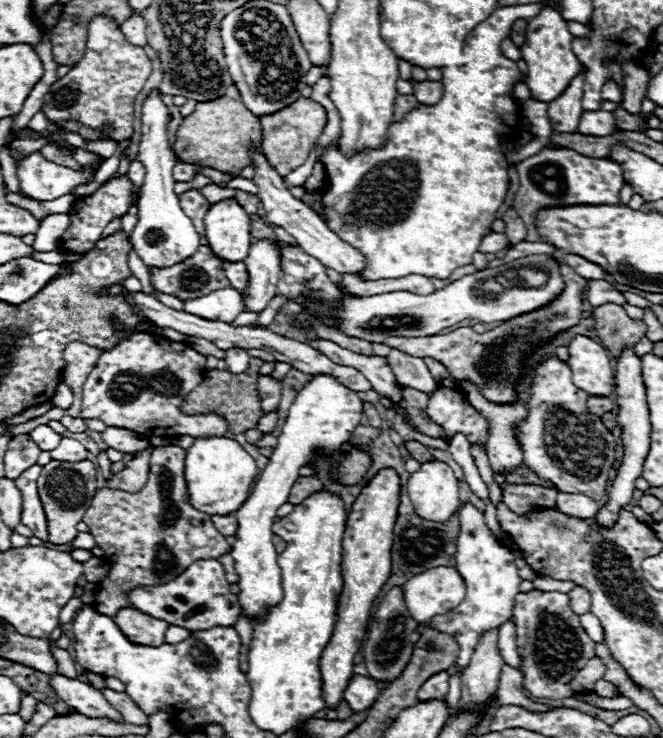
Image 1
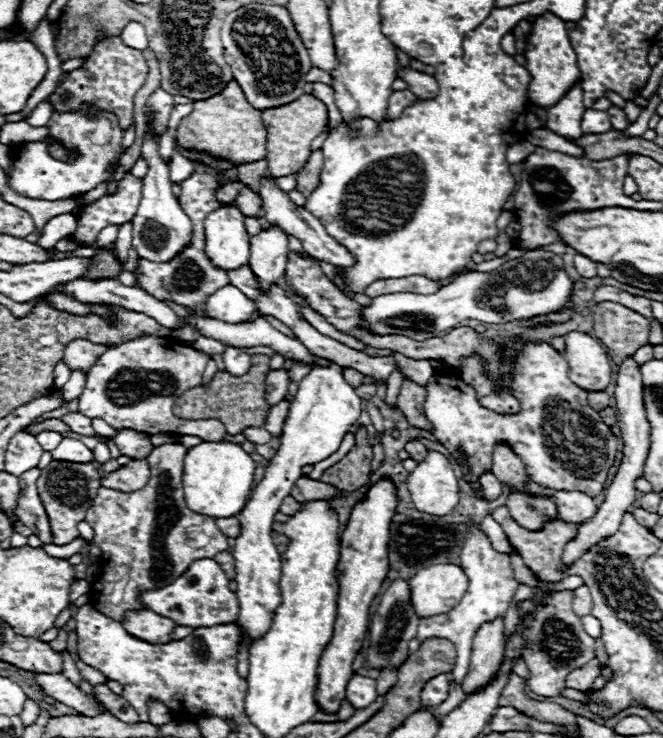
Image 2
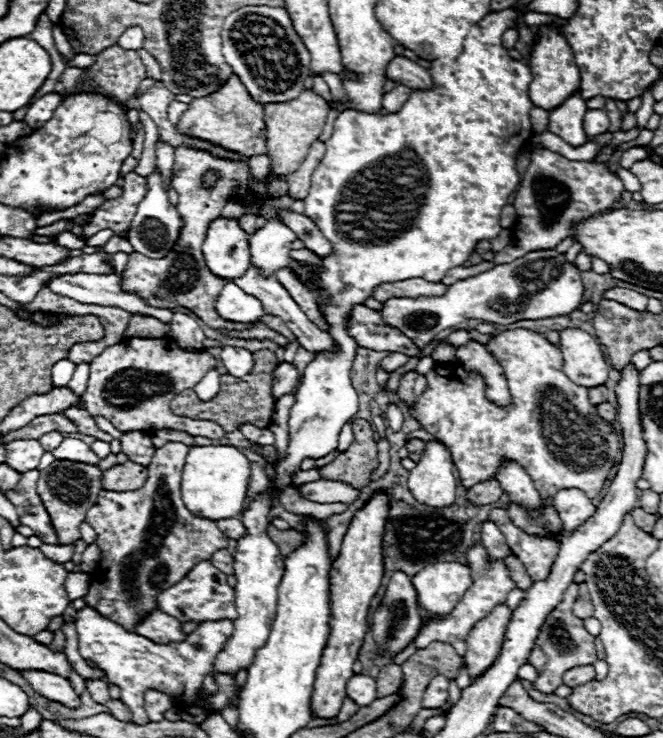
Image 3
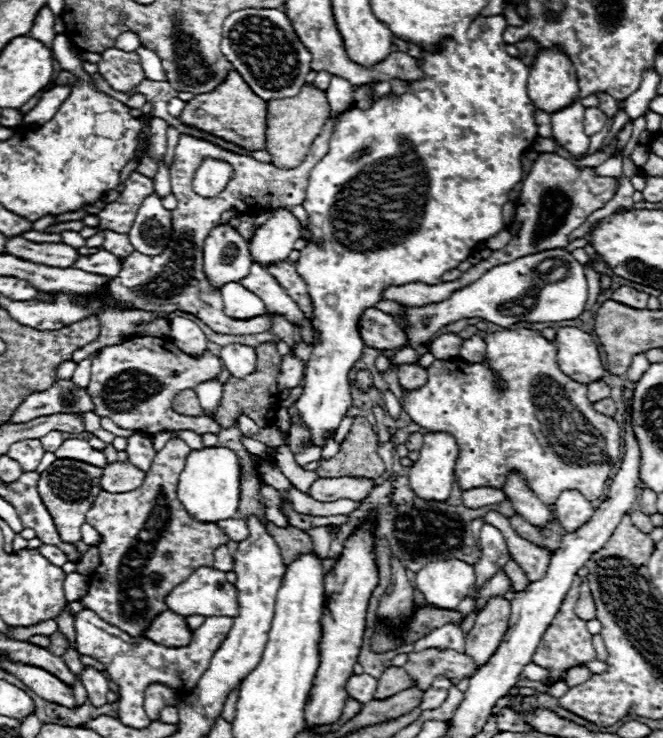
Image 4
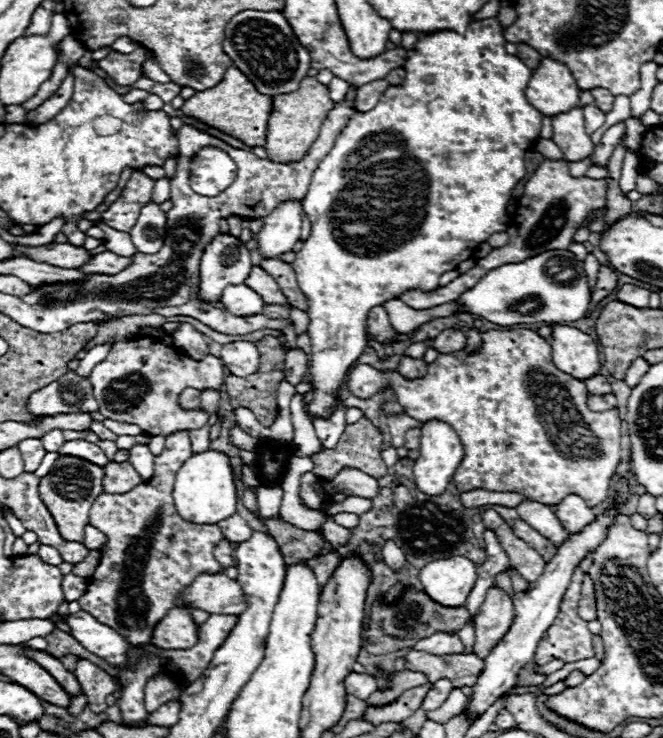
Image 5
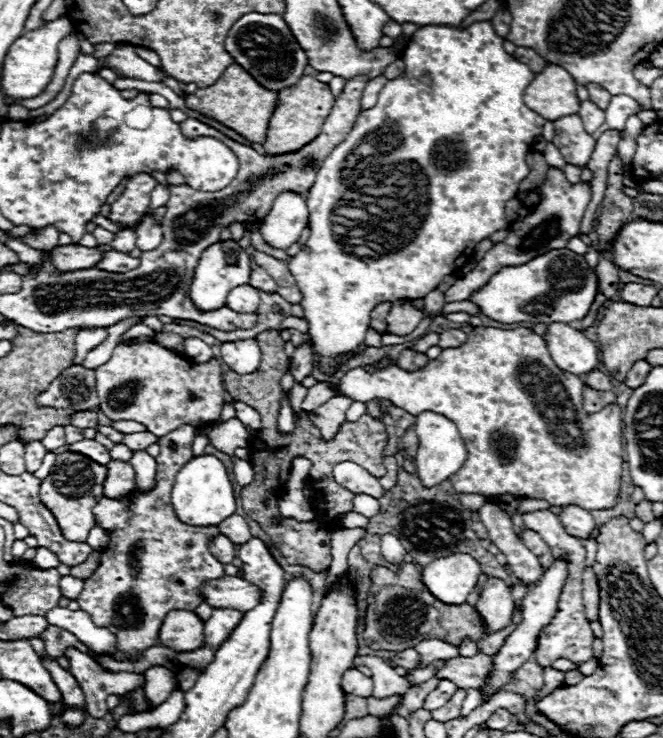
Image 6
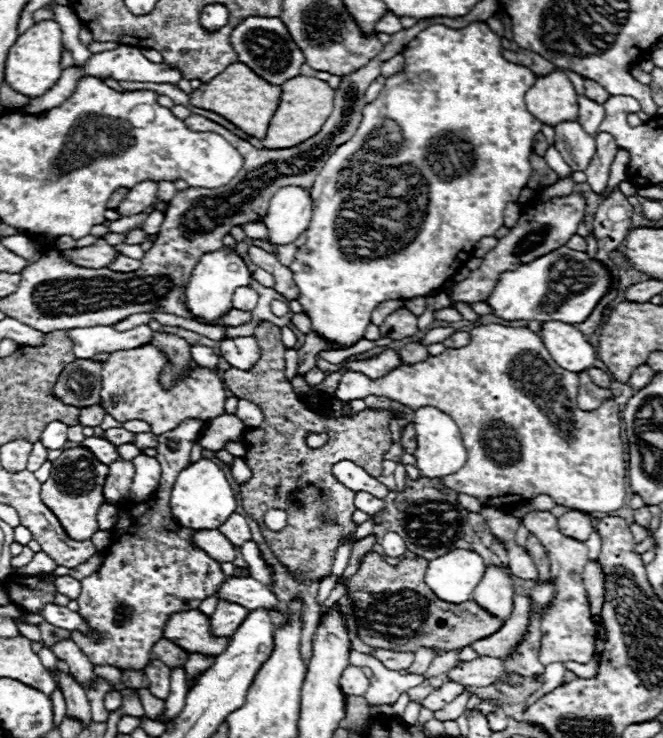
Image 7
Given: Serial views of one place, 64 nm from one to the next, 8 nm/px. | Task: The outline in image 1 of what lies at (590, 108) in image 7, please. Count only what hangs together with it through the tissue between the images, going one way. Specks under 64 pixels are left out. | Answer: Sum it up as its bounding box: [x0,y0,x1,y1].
[578,110,618,136]

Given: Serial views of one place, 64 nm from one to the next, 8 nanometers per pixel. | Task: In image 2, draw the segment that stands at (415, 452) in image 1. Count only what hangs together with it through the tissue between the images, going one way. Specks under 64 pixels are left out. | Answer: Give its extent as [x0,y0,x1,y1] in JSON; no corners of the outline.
[406,440,428,462]

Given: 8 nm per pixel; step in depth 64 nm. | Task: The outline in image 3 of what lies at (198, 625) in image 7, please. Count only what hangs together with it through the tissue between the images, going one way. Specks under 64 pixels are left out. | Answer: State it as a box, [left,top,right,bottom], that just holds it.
[134,610,186,644]

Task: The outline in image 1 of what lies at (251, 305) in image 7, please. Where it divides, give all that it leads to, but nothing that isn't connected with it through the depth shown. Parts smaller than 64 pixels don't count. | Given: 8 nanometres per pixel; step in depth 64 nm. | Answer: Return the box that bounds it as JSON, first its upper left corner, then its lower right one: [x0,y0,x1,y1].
[182,288,244,322]

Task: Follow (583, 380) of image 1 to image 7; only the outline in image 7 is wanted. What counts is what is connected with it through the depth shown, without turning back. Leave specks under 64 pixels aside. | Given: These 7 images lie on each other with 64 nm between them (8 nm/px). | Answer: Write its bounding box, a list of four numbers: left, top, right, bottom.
[540,322,596,374]

